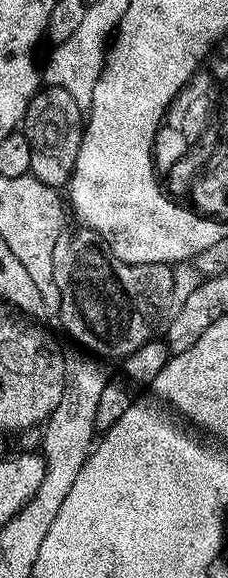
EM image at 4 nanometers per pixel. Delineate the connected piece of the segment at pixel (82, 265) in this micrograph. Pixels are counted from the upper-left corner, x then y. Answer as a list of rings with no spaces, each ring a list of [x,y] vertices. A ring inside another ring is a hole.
[[[78,229],[53,250],[53,277],[60,286],[61,303],[57,312],[63,318],[63,327],[71,335],[79,338],[83,347],[88,347],[92,356],[100,360],[115,359],[122,361],[132,355],[141,345],[152,338],[155,322],[163,311],[163,306],[171,303],[173,293],[173,270],[165,263],[126,263],[111,252],[103,238],[90,229]]]

